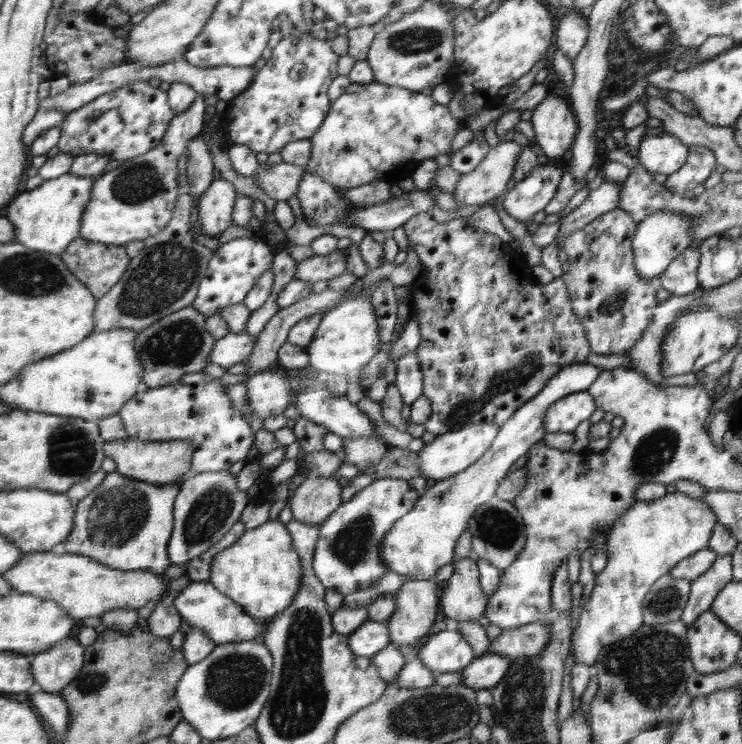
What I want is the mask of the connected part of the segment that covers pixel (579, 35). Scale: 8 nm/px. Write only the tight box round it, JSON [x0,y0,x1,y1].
[555,11,589,60]

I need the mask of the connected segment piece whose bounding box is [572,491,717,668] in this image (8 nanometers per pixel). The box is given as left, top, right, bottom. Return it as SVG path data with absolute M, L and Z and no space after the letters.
M678 491L656 501L638 501L622 514L606 538L606 566L595 576L595 586L572 636L574 662L594 668L605 646L636 633L644 624L644 600L649 590L678 562L705 549L716 526L717 515L708 503Z

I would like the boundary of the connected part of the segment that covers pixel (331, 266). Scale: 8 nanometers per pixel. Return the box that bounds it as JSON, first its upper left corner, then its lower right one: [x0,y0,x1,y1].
[295,248,349,283]

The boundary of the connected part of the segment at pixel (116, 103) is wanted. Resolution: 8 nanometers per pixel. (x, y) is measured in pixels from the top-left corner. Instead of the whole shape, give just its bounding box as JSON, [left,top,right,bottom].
[57,81,174,161]

